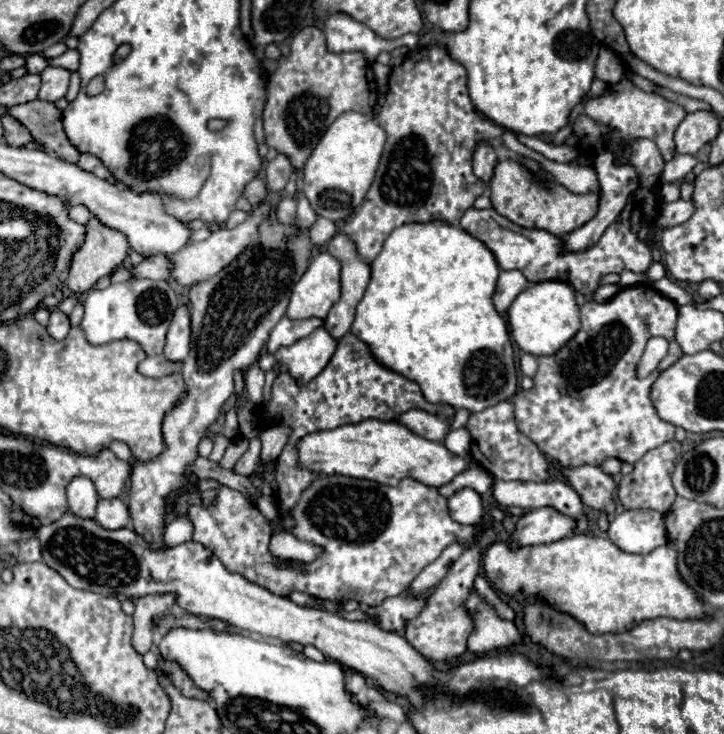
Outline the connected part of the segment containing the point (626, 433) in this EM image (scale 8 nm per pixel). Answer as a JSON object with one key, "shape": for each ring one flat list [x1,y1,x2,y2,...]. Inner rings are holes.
{"shape":[[640,284,640,286,620,288,620,292,614,294,614,296,612,296,610,300,606,300,606,302,596,302,596,300,586,302,586,304,580,308,582,326,580,326,580,330,576,332,576,336,574,336,566,346,562,346,556,354,552,354,552,356,540,356,540,358,538,358,538,372,536,372,536,376,532,378,532,380,534,380,534,386,532,386,530,390,518,390,518,392,516,392,516,424,518,424,518,428,520,428,552,462,560,464,562,468,578,468,578,466,584,466,584,464,600,466,600,464,602,464,604,460,608,460,608,458,618,458,618,460,622,460,622,462,636,464,636,460,640,460,648,450,652,450,652,448,656,448,656,446,672,440,672,438,674,438,674,426,658,418,658,414,656,414,656,410,654,410,654,406,652,406,652,402,650,402,650,386,652,386,652,382,656,380,656,376,658,376,662,370,666,370,672,362,676,362,676,360,682,356,682,348,680,348,680,344,676,344,676,338,674,338,676,318,678,318,678,306,676,306,672,300,668,300,662,292,658,292,652,284],[650,336,668,338,670,348,668,348,666,358,658,364,658,368,656,368,652,374,648,374,646,378,640,378,640,376,638,376,638,362,640,362,640,358,642,358,642,354,644,354,646,342,648,342]]}

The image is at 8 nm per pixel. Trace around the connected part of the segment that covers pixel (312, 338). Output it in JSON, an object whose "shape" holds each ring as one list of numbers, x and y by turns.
{"shape":[[316,328,308,338,298,340,288,348,278,348,276,352,262,352,258,358,258,366,268,372,276,364,280,364,288,368,294,380,310,382,324,370,334,350,336,340,324,328]]}

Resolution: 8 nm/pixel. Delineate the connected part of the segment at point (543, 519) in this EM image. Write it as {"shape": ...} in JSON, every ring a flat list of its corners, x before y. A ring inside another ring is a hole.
{"shape":[[538,508,528,510,516,524,516,532,512,534,518,546,534,546,534,544,550,544,570,536,576,530,576,520,556,512,556,508]]}

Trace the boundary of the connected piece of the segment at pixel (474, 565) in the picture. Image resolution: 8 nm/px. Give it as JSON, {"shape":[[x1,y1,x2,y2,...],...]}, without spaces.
{"shape":[[486,528,480,532,478,540,464,550,464,554,452,564,448,576,434,588,434,592,426,598,426,606,422,612,406,624,404,638,426,658,436,662,454,662,466,652,466,640,474,628,474,616,464,606,470,592,474,590,474,578,480,574,480,556,482,550,494,542,494,528]]}

